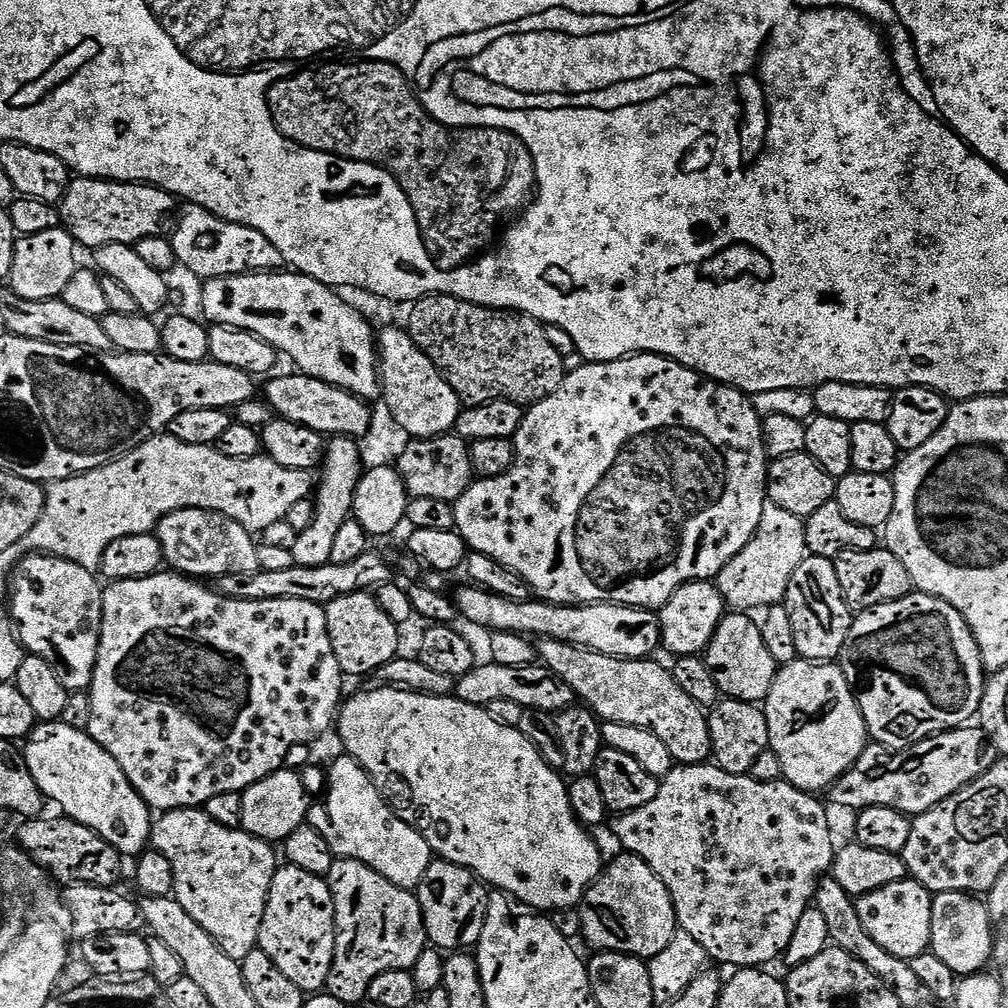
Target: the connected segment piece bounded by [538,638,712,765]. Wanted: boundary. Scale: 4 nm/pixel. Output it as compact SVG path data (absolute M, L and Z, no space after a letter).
M544 638L538 644L538 660L558 674L558 678L570 686L577 701L591 708L601 721L638 726L658 734L658 738L666 742L677 765L703 764L712 756L709 713L682 690L673 673L667 667L664 669L656 658L627 660L579 648L577 644Z

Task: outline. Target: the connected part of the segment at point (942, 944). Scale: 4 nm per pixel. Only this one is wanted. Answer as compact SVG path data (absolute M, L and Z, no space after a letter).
M937 892L932 898L931 951L954 970L957 978L985 971L993 959L994 921L983 899L967 892Z

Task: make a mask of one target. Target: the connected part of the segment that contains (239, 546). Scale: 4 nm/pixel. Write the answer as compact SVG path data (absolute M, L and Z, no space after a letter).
M179 508L160 520L154 533L162 546L167 567L189 578L215 578L222 574L250 574L260 571L258 544L234 518L201 508Z

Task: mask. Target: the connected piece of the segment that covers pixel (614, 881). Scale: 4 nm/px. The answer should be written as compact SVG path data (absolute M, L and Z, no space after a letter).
M620 854L609 868L607 865L588 887L578 907L582 918L583 939L588 939L593 949L601 952L621 952L627 956L638 956L647 962L654 954L662 954L662 950L670 946L670 938L674 938L678 930L672 896L666 890L662 878L658 878L658 874L654 874L654 870L650 870L642 858L631 854Z

